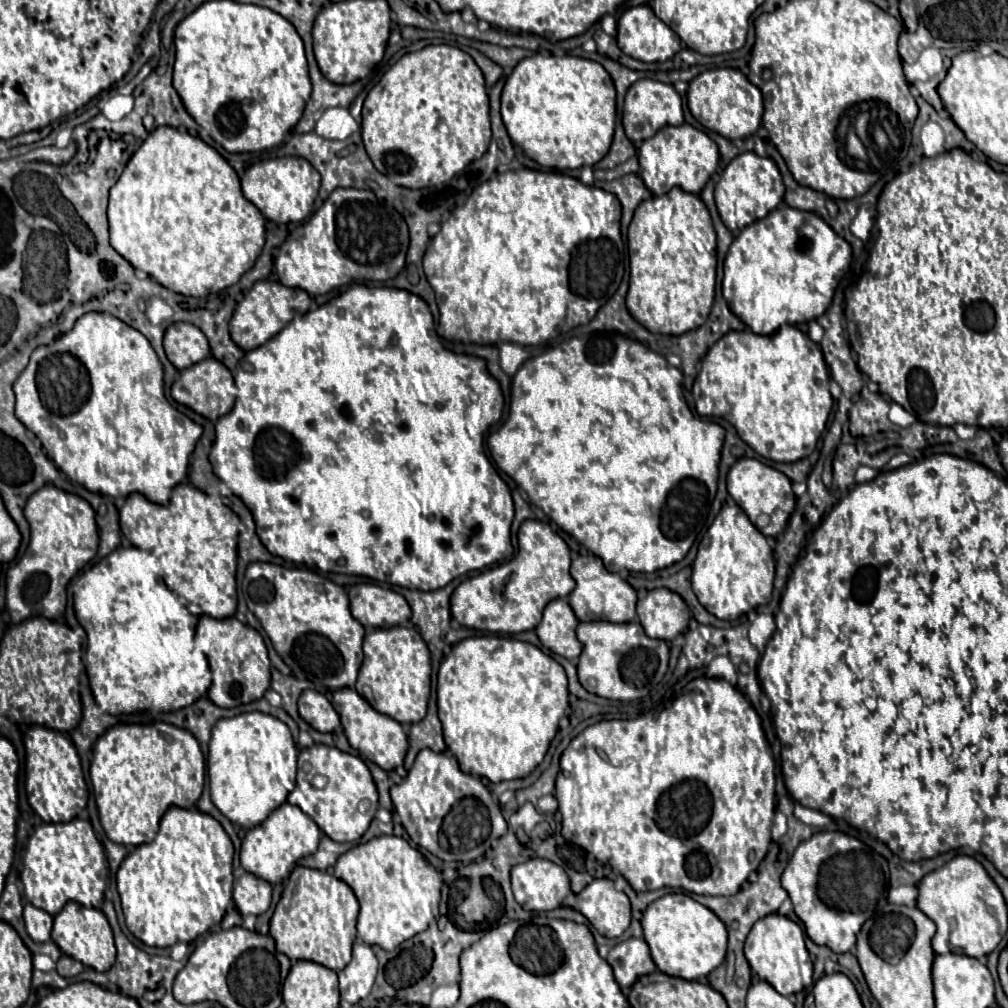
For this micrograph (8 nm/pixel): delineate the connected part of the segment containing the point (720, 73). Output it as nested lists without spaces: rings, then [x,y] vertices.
[[[710,69],[690,81],[688,109],[694,119],[726,139],[744,139],[754,135],[762,121],[762,93],[738,69]]]

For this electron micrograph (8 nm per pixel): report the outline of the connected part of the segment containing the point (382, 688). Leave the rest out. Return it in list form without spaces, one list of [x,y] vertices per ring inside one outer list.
[[[412,627],[374,629],[364,637],[364,663],[358,673],[356,687],[376,711],[396,719],[398,723],[418,723],[426,715],[430,697],[430,651]]]

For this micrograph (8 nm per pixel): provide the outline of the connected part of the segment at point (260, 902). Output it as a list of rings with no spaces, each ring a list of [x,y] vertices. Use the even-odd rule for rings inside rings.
[[[244,873],[234,885],[234,905],[240,917],[246,915],[262,915],[268,911],[272,901],[272,887],[270,883]]]

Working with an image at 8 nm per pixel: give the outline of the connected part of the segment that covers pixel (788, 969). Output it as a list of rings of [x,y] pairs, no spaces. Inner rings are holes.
[[[768,915],[756,921],[746,937],[744,955],[752,967],[752,971],[766,983],[770,983],[780,995],[794,995],[812,985],[812,961],[806,945],[802,929],[784,915]]]

